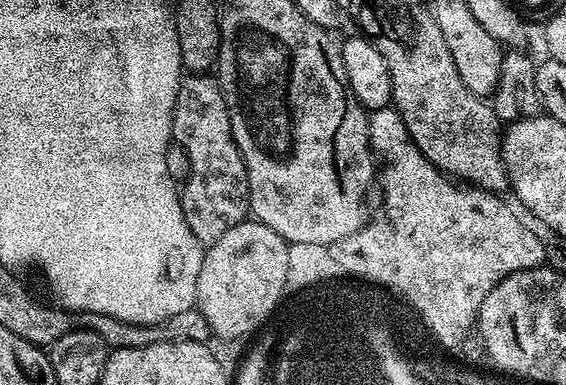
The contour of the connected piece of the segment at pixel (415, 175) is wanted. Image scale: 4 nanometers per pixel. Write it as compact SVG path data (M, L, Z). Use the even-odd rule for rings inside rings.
M388 105L382 107L380 111L370 112L367 117L367 128L369 129L371 149L382 160L381 170L377 175L377 183L378 186L383 186L381 188L381 194L387 198L387 211L391 211L391 223L395 223L395 235L399 235L399 255L391 255L390 281L399 283L399 287L403 287L403 297L409 297L414 299L415 303L418 303L418 306L422 308L420 315L427 315L427 319L431 319L431 326L435 327L435 334L439 335L440 339L443 339L444 342L449 341L451 343L462 344L469 336L473 321L479 318L479 310L485 301L485 297L489 297L489 293L495 287L493 281L501 282L505 278L505 273L509 273L509 265L513 265L518 271L523 271L523 265L537 267L537 261L545 261L541 258L541 251L545 251L545 249L539 249L537 247L537 241L541 237L533 237L533 233L527 237L527 233L523 233L523 231L530 229L532 224L524 220L519 220L520 212L514 206L511 208L503 200L503 197L500 197L496 192L482 191L480 187L472 187L470 185L458 185L448 178L448 176L444 175L443 172L438 171L423 156L421 149L417 149L417 145L411 140L409 133L405 129L405 121L400 117L399 112L395 110L394 106Z

